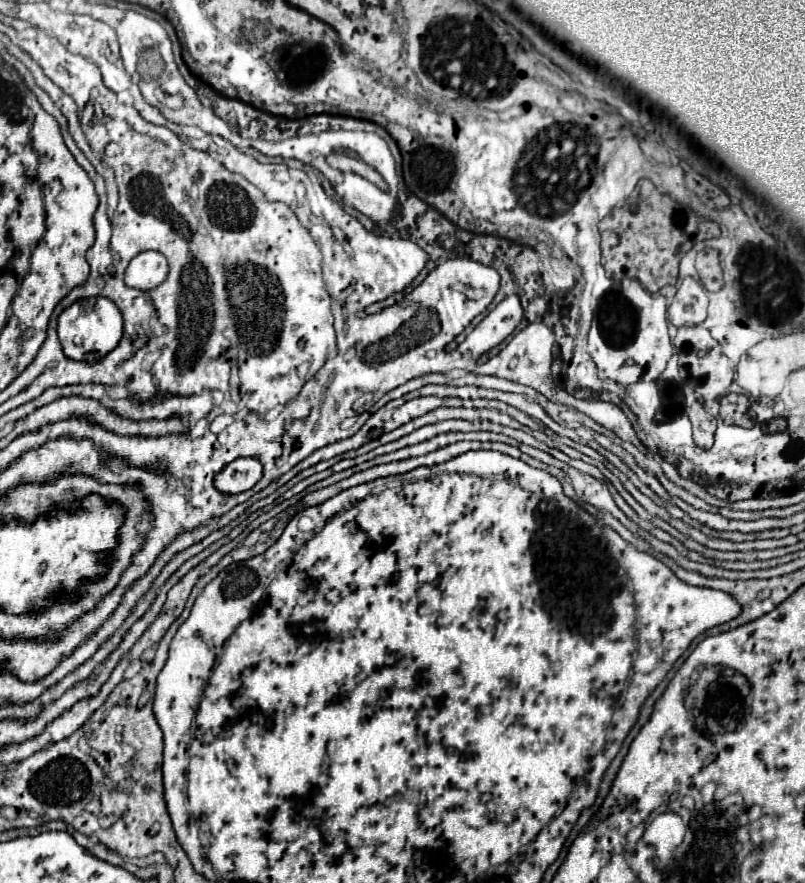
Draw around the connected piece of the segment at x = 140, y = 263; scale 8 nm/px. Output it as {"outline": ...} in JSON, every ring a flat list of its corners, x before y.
{"outline":[[143,251,131,259,125,271,125,283,133,289,151,291,167,279,167,273,167,259,159,251]]}

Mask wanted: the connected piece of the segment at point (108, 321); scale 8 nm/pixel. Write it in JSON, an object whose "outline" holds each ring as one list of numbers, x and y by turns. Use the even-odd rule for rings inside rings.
{"outline":[[89,297,73,303,59,315,59,341,63,347,63,353,73,361,99,361,107,353,111,353,121,337,123,337,123,317,117,305,111,299,105,297],[95,353,95,357,87,357]]}

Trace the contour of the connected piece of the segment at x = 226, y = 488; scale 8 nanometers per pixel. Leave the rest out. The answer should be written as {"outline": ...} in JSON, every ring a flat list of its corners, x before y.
{"outline":[[243,457,229,463,215,477,215,487,221,493,243,493,253,489,261,477,263,477,263,465,257,459]]}

